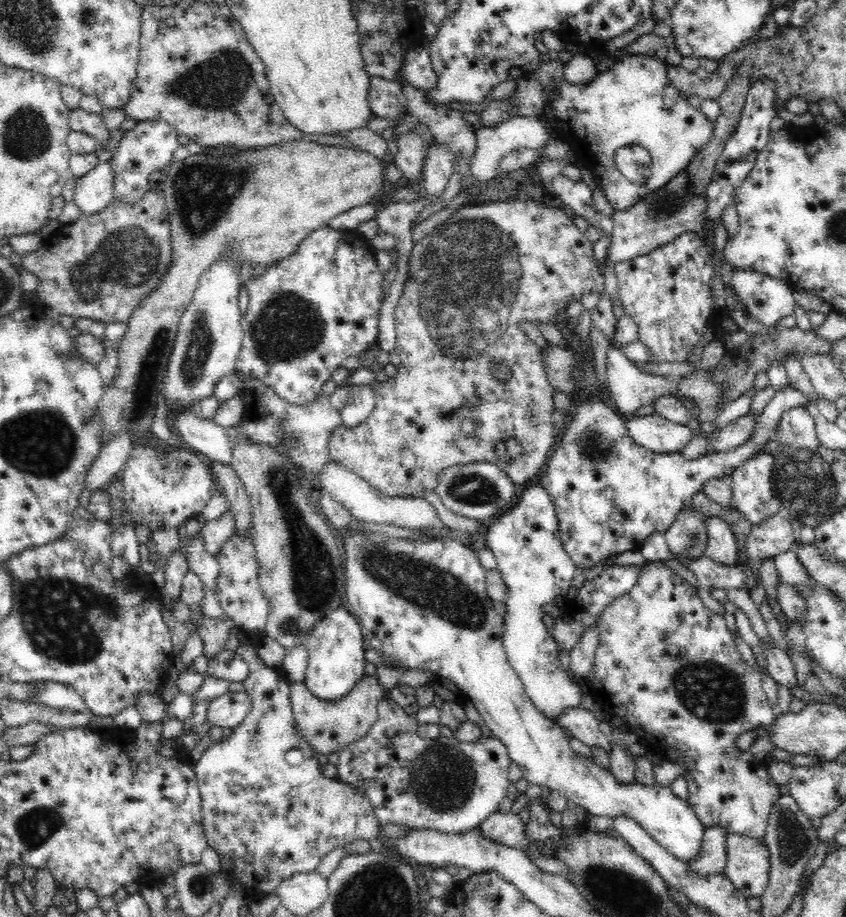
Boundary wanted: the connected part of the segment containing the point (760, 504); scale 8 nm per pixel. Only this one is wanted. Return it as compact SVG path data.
M760 453L736 468L732 480L732 507L753 526L781 512L782 503L772 490L775 456Z

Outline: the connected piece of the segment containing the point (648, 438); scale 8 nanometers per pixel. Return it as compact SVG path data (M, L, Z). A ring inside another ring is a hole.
M655 412L645 416L630 416L626 427L637 445L657 454L681 452L692 440L688 423L672 422Z

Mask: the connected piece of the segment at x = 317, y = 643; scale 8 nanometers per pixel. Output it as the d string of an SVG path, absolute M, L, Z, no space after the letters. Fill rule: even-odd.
M343 605L329 611L322 620L314 624L303 644L307 650L307 667L304 683L308 690L320 700L336 702L342 700L354 684L365 675L364 635L358 619Z

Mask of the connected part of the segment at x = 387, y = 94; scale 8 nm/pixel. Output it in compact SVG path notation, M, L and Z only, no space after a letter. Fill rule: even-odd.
M371 77L367 95L370 111L376 117L396 121L408 113L406 95L394 80Z

